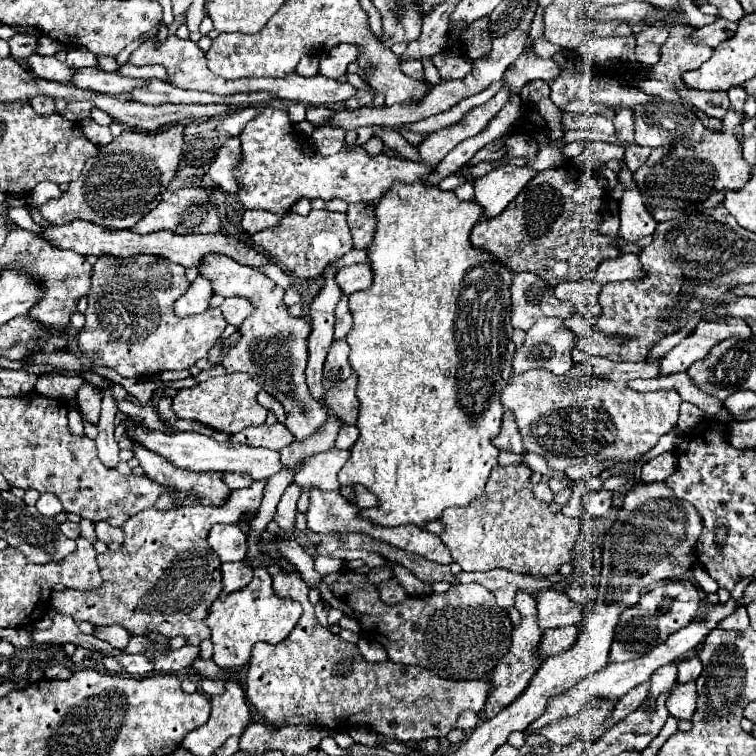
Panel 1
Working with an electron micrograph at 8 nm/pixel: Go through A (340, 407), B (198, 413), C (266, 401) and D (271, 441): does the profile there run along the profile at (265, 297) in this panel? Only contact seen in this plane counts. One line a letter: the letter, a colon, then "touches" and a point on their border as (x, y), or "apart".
A: touches (323, 406)
B: touches (248, 375)
C: touches (278, 401)
D: touches (290, 431)

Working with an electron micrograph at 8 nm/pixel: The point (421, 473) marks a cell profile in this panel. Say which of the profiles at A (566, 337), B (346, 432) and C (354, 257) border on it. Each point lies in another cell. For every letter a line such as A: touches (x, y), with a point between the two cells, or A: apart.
A: touches (512, 361)
B: touches (357, 437)
C: touches (366, 255)

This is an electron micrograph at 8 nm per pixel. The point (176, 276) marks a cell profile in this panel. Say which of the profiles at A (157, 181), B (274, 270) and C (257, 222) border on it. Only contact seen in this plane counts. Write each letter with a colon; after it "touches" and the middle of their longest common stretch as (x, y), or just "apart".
A: apart
B: apart
C: apart

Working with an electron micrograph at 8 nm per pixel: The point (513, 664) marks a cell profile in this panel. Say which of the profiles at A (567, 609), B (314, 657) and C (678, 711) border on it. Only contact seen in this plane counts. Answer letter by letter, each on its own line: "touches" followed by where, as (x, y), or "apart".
A: touches (536, 614)
B: touches (488, 695)
C: apart

